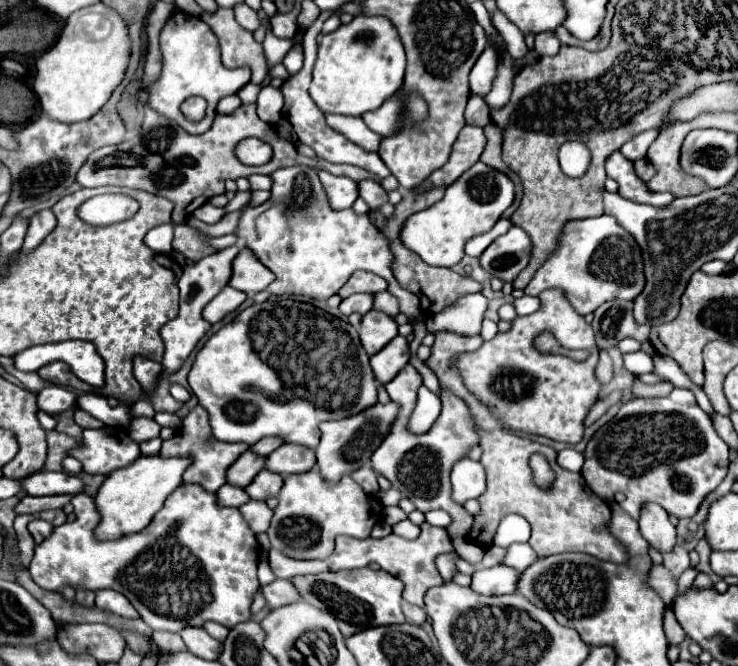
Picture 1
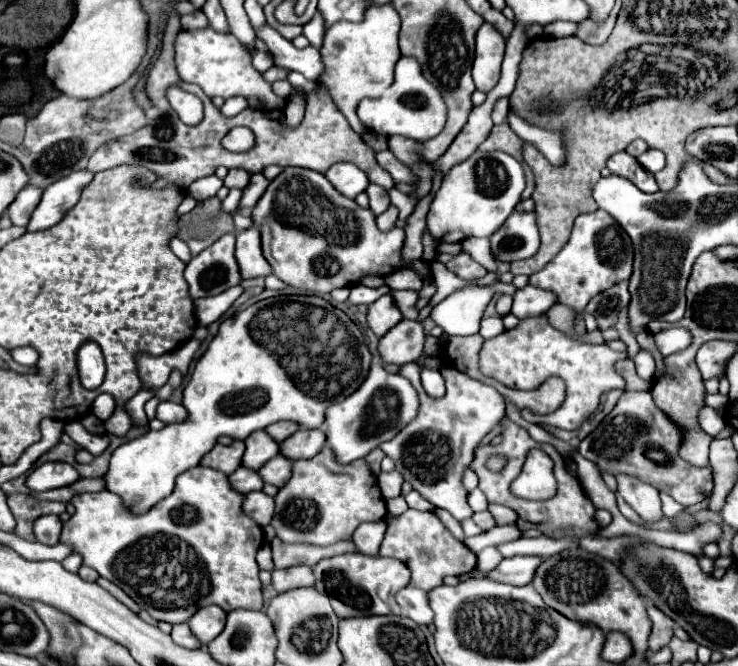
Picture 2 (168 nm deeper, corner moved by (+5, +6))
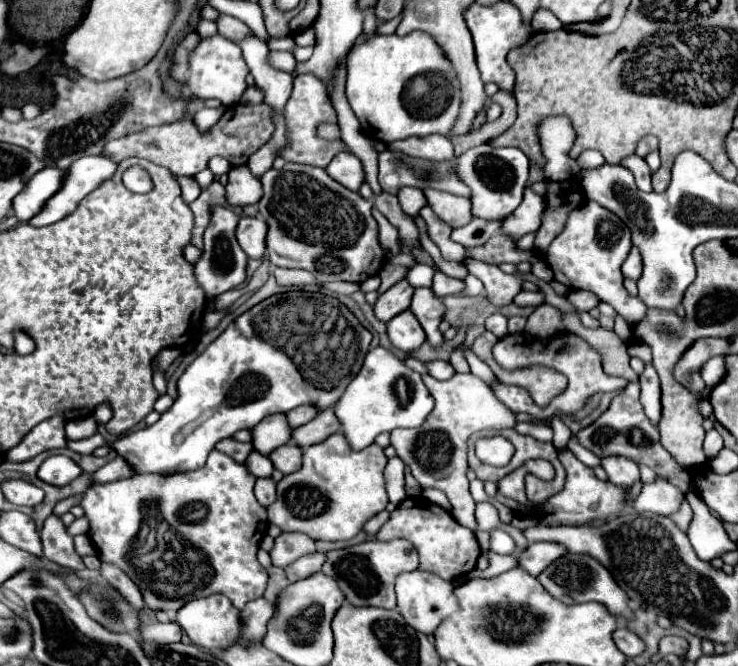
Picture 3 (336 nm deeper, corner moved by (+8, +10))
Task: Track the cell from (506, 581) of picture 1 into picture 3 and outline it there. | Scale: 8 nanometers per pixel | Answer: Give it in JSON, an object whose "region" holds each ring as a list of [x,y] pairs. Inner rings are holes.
{"region":[[[531,543],[519,553],[519,567],[537,577],[547,565],[551,565],[565,553],[565,547],[557,543]]]}

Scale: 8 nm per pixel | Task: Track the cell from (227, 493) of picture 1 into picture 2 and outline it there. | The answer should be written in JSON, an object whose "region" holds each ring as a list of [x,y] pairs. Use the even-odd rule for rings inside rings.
{"region":[[[238,467],[232,475],[230,475],[230,483],[236,491],[242,491],[242,493],[250,493],[250,491],[260,491],[264,481],[262,477],[258,475],[258,471],[254,469],[246,469],[246,467]]]}

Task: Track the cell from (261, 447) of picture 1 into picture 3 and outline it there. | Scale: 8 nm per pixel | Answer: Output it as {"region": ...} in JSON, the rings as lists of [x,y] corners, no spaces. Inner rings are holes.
{"region":[[[303,405],[287,413],[287,423],[291,425],[291,429],[295,429],[295,427],[301,427],[303,423],[309,423],[315,415],[317,415],[317,409],[313,405]]]}

